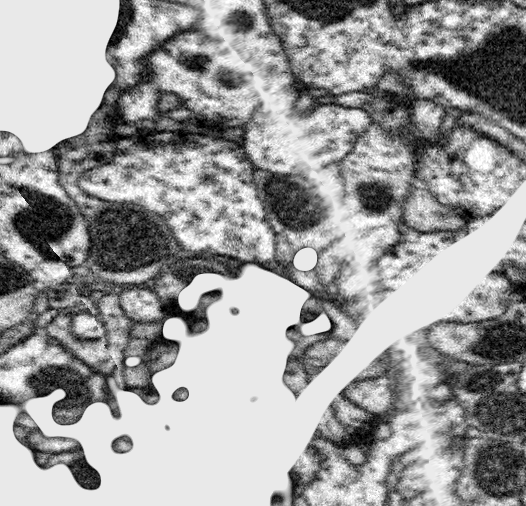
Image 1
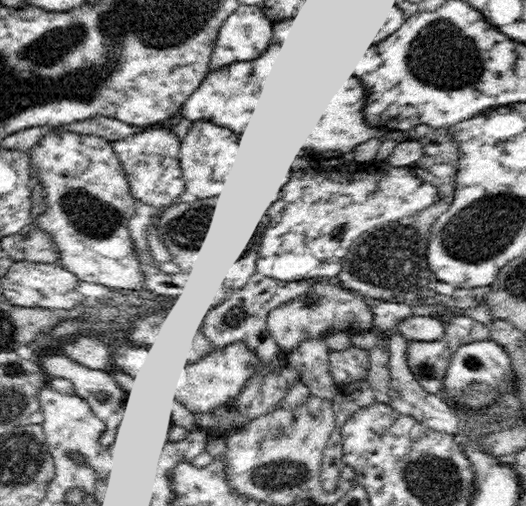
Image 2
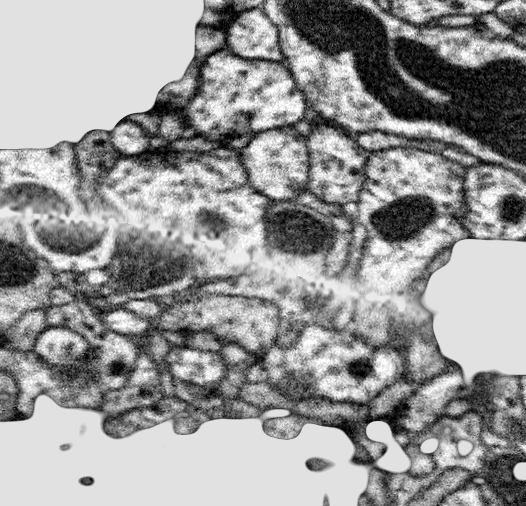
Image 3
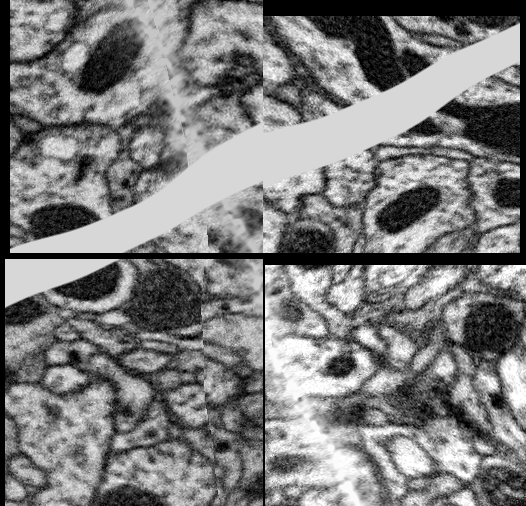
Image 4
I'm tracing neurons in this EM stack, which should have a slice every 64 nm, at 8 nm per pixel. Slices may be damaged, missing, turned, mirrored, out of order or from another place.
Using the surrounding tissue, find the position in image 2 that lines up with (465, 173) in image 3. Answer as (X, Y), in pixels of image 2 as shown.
(27, 155)

